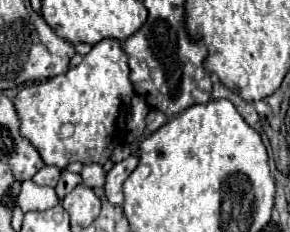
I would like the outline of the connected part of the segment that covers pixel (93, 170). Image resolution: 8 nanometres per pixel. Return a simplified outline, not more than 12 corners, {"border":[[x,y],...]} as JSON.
{"border":[[97,163],[81,171],[83,185],[103,190],[105,171]]}

